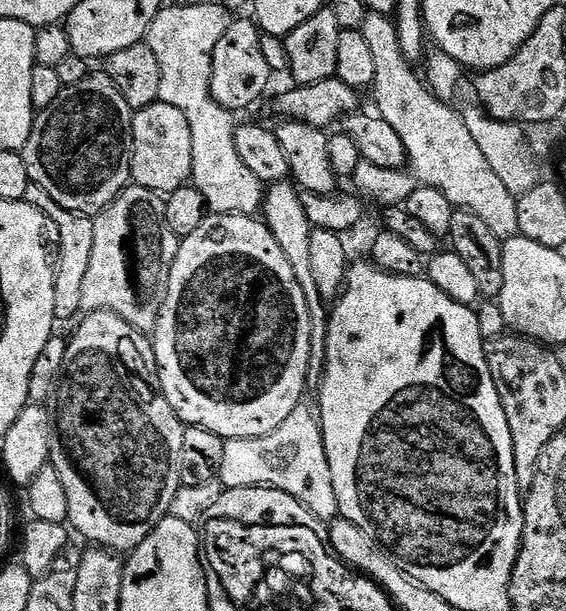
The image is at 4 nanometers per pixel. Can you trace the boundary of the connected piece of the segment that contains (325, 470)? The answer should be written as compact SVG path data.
M300 403L270 434L262 438L242 438L224 441L222 466L218 477L225 489L277 488L302 502L321 522L331 522L340 516L338 494L334 494L334 478L326 458L324 432L320 429L317 413Z

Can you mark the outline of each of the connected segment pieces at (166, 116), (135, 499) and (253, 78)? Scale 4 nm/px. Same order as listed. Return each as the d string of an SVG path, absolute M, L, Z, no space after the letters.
M157 102L138 110L132 117L132 184L137 188L145 188L151 192L167 194L185 187L192 178L194 162L194 142L190 139L190 122L186 122L186 114L174 106Z
M90 312L80 322L76 333L68 340L68 349L64 355L64 371L60 374L58 395L54 400L56 408L54 407L50 467L58 470L58 478L62 478L62 486L66 489L66 499L70 501L67 523L73 529L76 527L89 540L87 542L89 545L107 548L108 551L117 554L130 554L172 511L174 494L178 494L178 490L182 487L178 462L180 461L185 425L180 423L170 402L166 402L164 393L159 389L160 373L156 371L155 363L149 359L152 356L152 341L145 333L139 332L134 326L127 324L121 316L117 316L114 312Z
M233 19L232 25L222 34L218 46L214 46L212 73L210 74L210 90L214 102L220 108L233 114L240 114L243 108L248 108L268 88L268 79L274 74L270 66L266 66L266 58L262 55L260 37L262 33L251 19Z

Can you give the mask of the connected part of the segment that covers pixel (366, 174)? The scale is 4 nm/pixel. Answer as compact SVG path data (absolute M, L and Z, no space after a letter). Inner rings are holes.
M369 10L362 26L358 29L362 38L370 46L374 61L374 82L372 88L376 92L375 111L402 138L402 146L406 146L408 155L407 167L420 180L407 176L404 170L386 170L373 164L360 163L358 170L350 177L356 183L355 191L365 201L380 204L379 206L402 206L406 198L418 187L418 181L425 188L442 190L451 202L453 209L472 212L500 241L510 240L519 233L517 197L513 196L502 178L490 170L490 162L486 162L486 154L474 142L470 130L466 130L466 122L459 111L452 109L451 103L432 95L431 88L414 69L413 61L402 54L402 42L398 42L398 30L395 19Z

